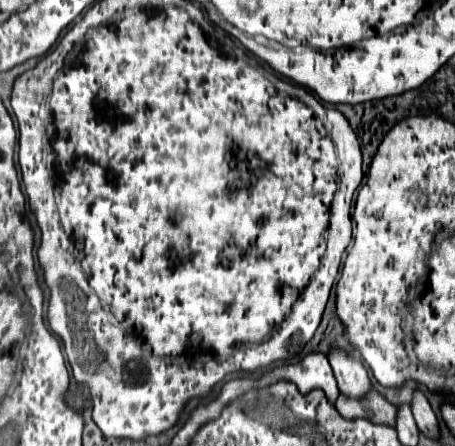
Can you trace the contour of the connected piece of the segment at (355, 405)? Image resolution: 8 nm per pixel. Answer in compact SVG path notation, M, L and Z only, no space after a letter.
M370 390L370 394L364 394L364 398L350 398L340 392L336 398L336 410L348 420L368 418L378 424L388 424L388 426L396 424L396 406L392 406L376 390Z

